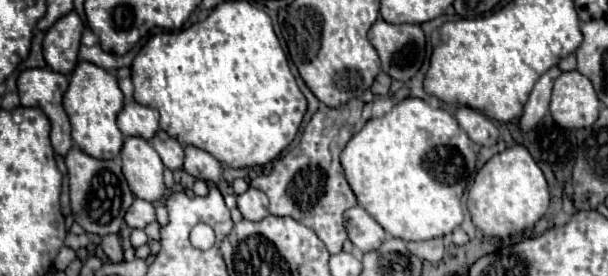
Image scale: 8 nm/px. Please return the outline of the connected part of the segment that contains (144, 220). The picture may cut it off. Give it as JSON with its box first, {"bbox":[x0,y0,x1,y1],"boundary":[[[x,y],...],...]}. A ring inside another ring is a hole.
{"bbox":[124,198,156,228],"boundary":[[[136,198],[134,204],[126,210],[124,220],[126,220],[126,224],[130,228],[144,228],[146,224],[150,224],[150,222],[156,220],[154,218],[154,206],[150,202],[146,202],[146,200]]]}

